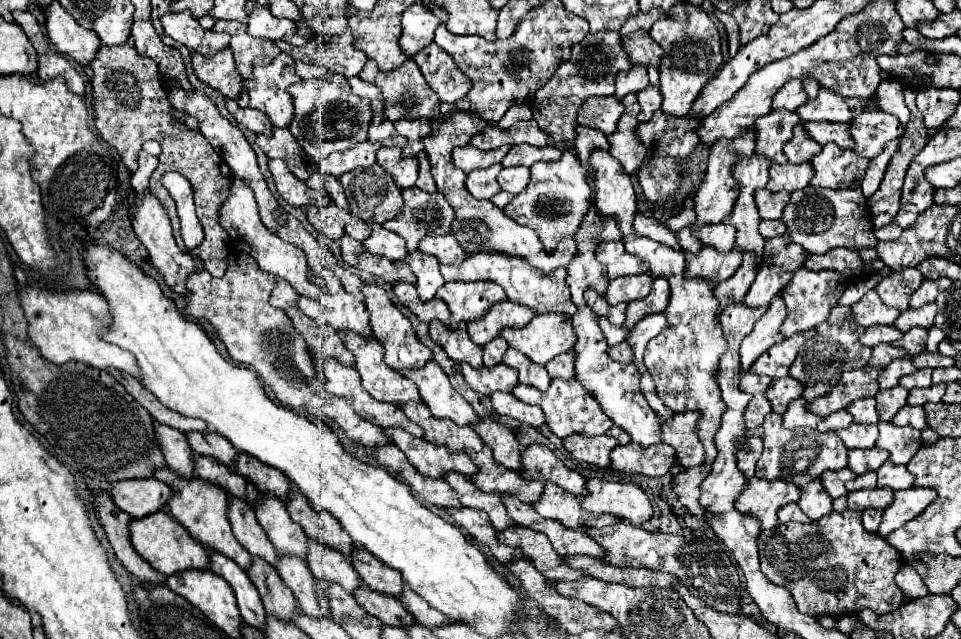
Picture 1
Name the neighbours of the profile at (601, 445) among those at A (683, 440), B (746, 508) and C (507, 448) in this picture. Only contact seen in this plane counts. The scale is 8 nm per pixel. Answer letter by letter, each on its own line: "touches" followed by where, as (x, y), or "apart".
A: apart
B: apart
C: apart

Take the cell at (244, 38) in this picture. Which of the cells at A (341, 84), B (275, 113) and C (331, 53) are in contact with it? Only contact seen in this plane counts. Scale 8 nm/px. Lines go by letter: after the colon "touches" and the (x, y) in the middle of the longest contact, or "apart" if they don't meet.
A: apart
B: touches (261, 66)
C: touches (277, 45)

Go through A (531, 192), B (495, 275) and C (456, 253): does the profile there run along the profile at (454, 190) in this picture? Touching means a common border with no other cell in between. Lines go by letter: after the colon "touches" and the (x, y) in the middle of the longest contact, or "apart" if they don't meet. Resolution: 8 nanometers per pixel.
A: touches (536, 232)
B: touches (518, 256)
C: touches (458, 243)

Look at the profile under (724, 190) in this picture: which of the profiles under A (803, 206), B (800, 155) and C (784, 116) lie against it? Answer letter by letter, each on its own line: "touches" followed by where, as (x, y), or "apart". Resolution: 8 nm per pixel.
A: apart
B: apart
C: touches (755, 140)

